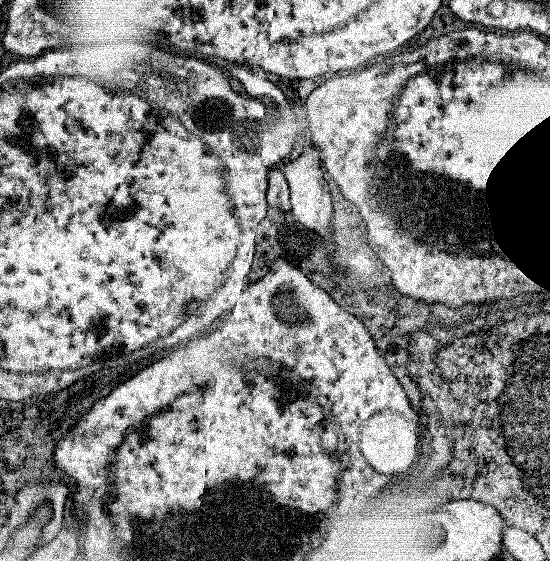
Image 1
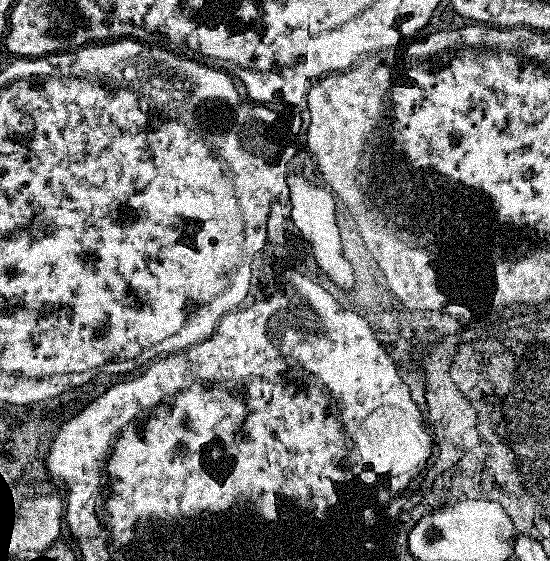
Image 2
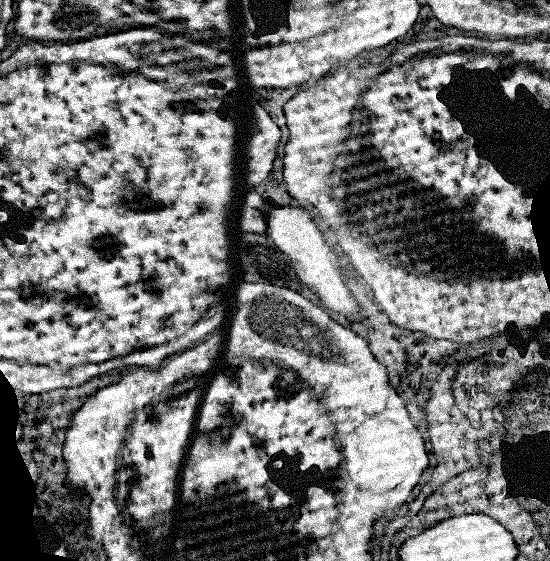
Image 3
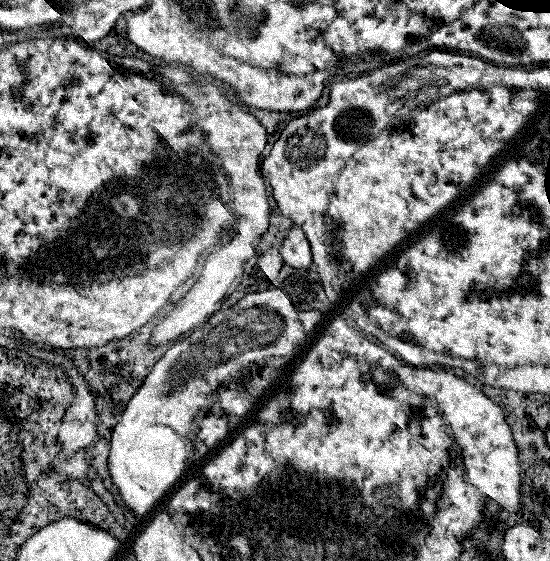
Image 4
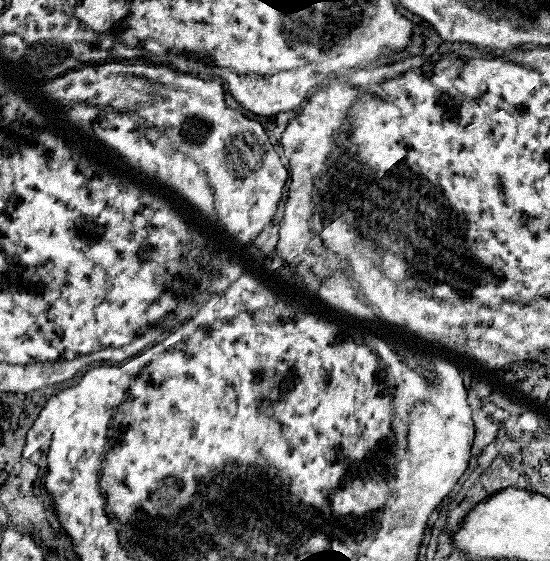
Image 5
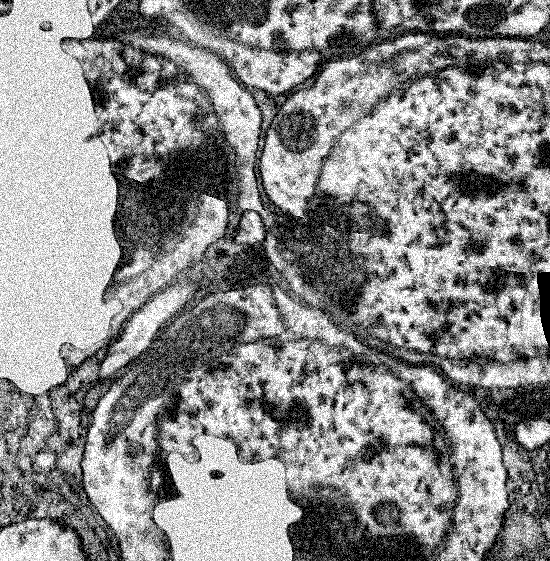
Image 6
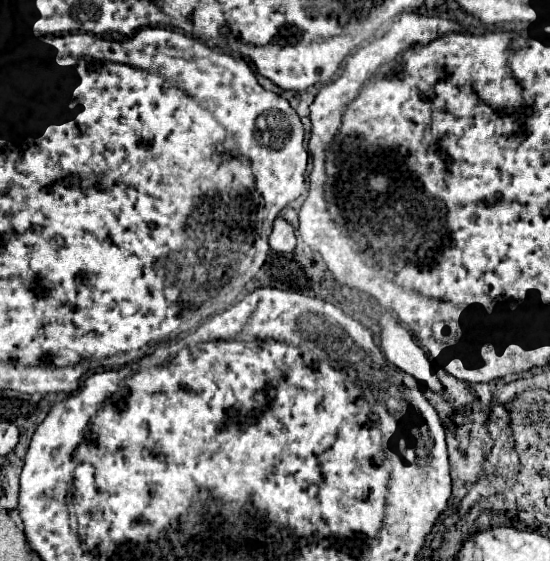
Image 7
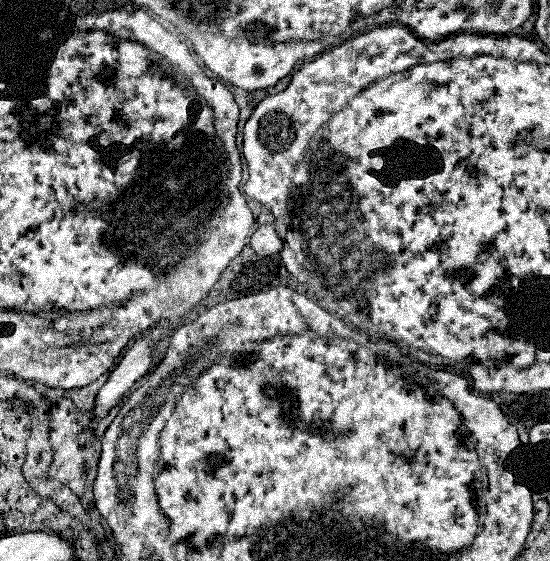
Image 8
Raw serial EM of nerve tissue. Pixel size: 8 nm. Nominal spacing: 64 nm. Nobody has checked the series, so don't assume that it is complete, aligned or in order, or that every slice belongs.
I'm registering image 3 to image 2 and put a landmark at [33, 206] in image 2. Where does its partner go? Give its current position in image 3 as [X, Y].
[45, 193]

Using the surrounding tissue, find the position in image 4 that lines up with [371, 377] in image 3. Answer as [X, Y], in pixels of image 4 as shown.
[168, 378]

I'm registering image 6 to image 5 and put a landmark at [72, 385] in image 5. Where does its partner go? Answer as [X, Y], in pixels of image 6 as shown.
[451, 382]

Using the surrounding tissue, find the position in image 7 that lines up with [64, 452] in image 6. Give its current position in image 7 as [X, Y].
[466, 456]

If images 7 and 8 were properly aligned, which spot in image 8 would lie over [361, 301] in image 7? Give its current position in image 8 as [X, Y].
[188, 301]

